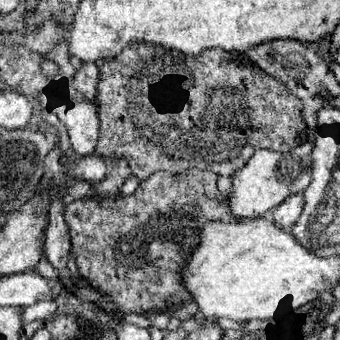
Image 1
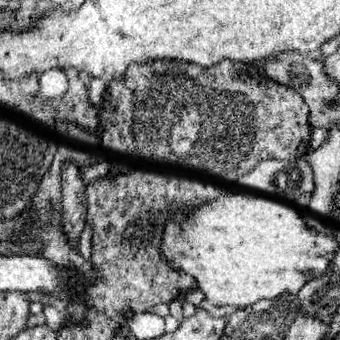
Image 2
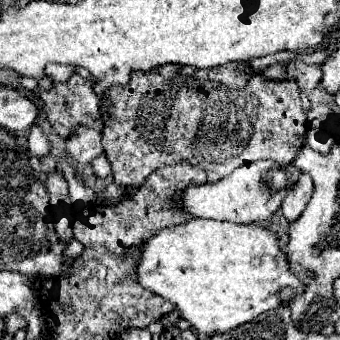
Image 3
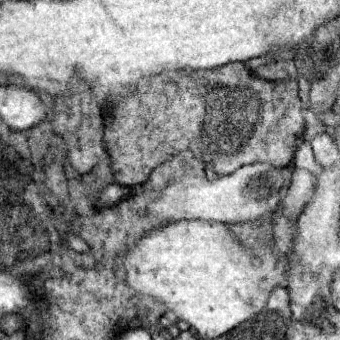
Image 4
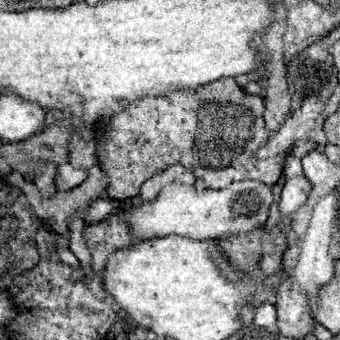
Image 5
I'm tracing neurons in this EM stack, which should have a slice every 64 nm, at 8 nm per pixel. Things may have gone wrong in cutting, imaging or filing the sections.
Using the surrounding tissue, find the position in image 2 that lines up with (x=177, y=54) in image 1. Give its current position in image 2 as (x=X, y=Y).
(x=181, y=60)

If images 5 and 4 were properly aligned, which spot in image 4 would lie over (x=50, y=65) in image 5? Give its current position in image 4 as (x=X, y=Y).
(x=58, y=52)

